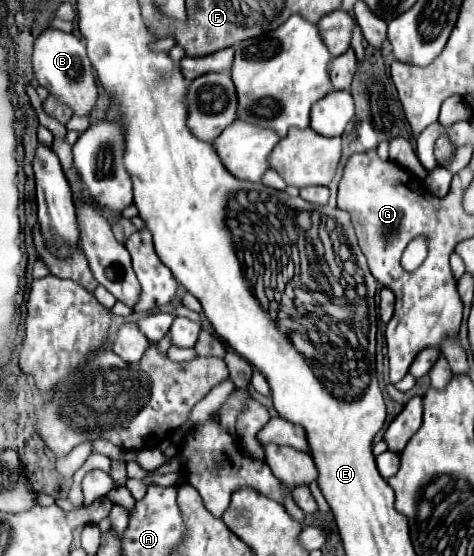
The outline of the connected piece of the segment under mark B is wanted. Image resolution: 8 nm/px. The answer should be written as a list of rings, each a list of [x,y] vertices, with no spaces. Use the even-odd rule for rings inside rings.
[[[45,30],[35,40],[33,48],[33,70],[35,78],[43,88],[49,90],[59,102],[67,104],[75,116],[91,116],[97,104],[97,82],[93,74],[93,64],[89,62],[85,44],[75,34],[67,34],[61,30]]]

